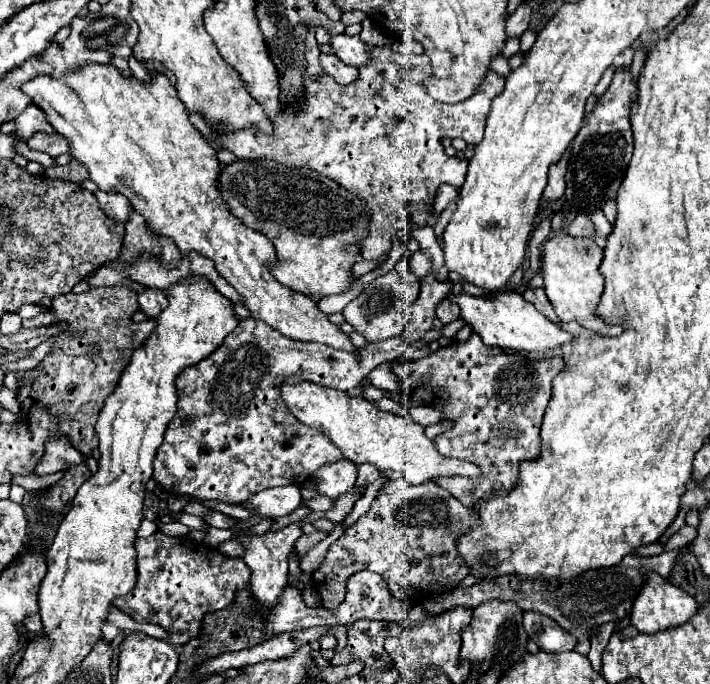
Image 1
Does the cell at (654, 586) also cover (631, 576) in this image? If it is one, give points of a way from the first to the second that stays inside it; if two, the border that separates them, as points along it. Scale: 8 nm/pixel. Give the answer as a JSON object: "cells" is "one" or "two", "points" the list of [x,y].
{"cells":"two","points":[[630,615],[634,600],[636,596],[639,596],[647,575],[657,572],[657,575],[669,579]]}

